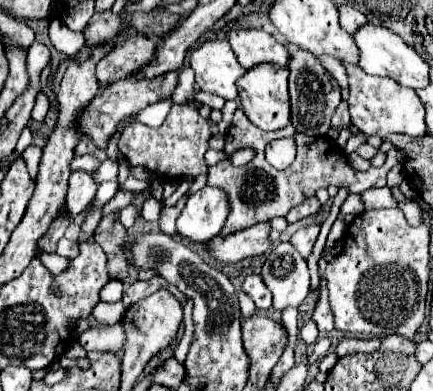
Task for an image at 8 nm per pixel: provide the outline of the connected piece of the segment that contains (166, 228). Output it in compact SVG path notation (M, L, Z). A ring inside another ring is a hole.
M185 194L180 198L178 204L174 204L174 206L170 206L170 208L164 208L164 210L162 210L160 228L162 228L164 234L168 234L168 236L176 236L176 234L178 234L178 232L176 232L176 218L178 218L178 214L180 214L184 208L187 199L187 194Z

